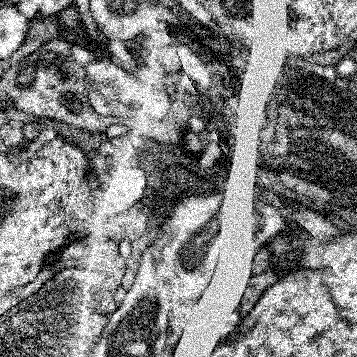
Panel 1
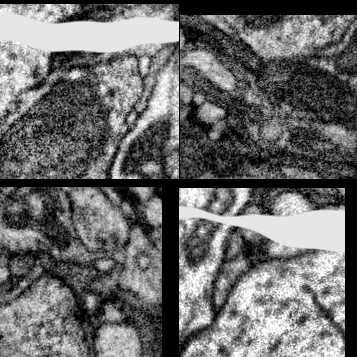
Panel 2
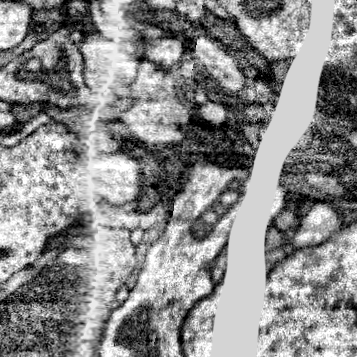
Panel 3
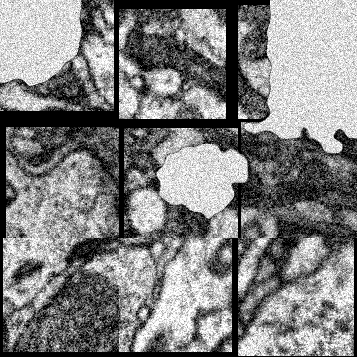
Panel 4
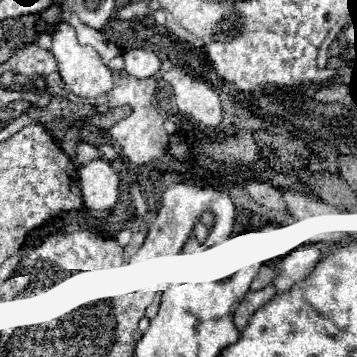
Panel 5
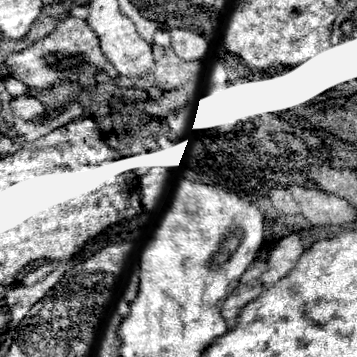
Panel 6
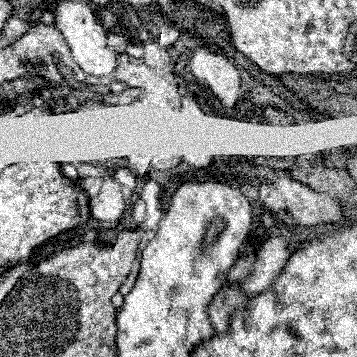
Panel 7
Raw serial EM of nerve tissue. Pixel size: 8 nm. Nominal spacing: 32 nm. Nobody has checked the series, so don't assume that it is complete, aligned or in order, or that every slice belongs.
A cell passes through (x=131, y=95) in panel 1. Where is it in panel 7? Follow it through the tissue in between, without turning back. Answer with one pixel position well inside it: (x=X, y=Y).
(x=86, y=40)

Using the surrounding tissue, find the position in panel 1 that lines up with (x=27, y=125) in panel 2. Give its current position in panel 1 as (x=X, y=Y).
(x=13, y=318)

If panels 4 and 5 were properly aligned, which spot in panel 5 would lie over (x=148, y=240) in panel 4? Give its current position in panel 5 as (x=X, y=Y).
(x=114, y=232)

